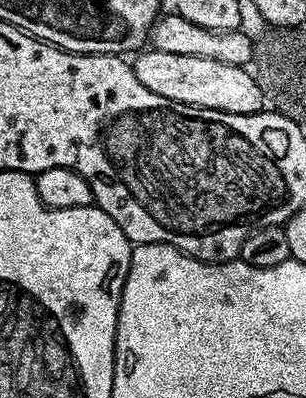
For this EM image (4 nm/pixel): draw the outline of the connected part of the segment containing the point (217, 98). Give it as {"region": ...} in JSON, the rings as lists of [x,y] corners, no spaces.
{"region":[[[153,49],[139,50],[133,56],[132,66],[140,85],[152,89],[152,93],[160,93],[160,97],[168,97],[168,101],[204,109],[220,109],[237,115],[251,115],[264,107],[260,85],[256,85],[245,66],[237,67],[224,61],[212,61],[208,57],[184,57],[180,53]]]}

